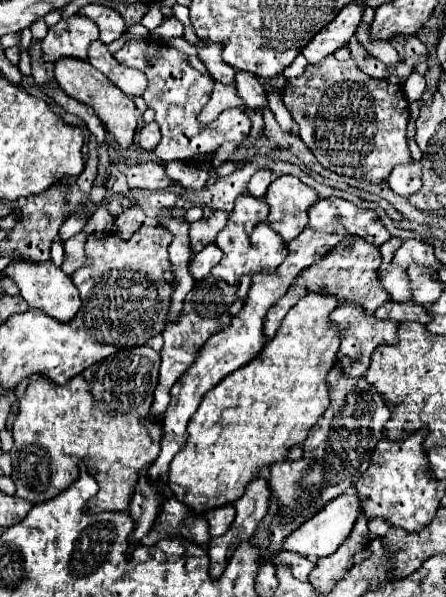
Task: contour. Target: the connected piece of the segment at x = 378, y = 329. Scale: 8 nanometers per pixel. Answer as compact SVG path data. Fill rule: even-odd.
M343 304L343 306L335 308L335 312L329 316L329 322L339 328L341 344L339 344L339 352L337 352L337 362L341 364L341 370L353 378L359 378L367 372L369 362L371 362L371 354L377 346L397 342L397 324L393 324L389 320L377 322L377 320L373 320L373 316L365 316L361 312L361 308L353 306L353 304Z

